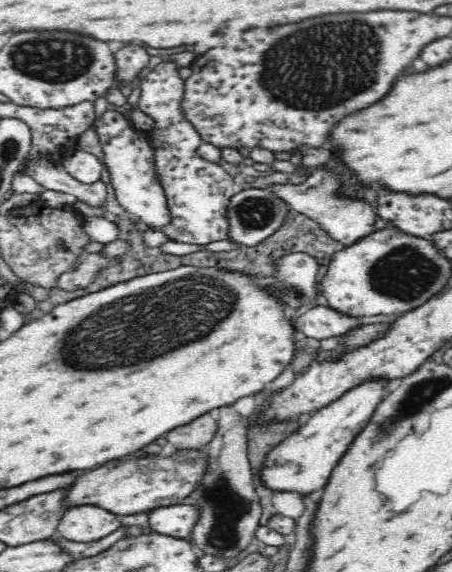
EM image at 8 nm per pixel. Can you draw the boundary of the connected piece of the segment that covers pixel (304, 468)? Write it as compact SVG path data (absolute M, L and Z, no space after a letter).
M383 375L365 379L363 383L351 387L339 399L317 411L315 417L311 417L297 433L287 437L287 441L283 441L269 453L267 463L261 469L263 483L277 491L299 491L299 493L313 493L319 487L323 487L329 481L331 471L337 467L343 455L347 455L355 439L375 417L379 405L383 403L383 391L385 387L389 387L391 381L393 379L387 379Z

